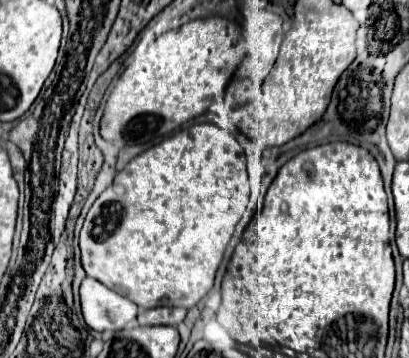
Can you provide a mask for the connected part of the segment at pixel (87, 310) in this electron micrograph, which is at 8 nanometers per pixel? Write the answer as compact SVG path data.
M85 278L81 284L81 308L89 328L97 332L121 330L137 318L137 306L117 292L109 290L95 278Z

